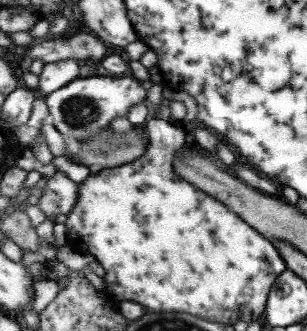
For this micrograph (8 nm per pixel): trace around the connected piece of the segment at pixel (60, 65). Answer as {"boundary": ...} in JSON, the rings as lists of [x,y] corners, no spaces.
{"boundary":[[[60,60],[44,66],[44,72],[40,74],[40,84],[36,88],[38,96],[50,96],[52,92],[58,92],[66,88],[72,80],[78,80],[80,66],[76,60]]]}

